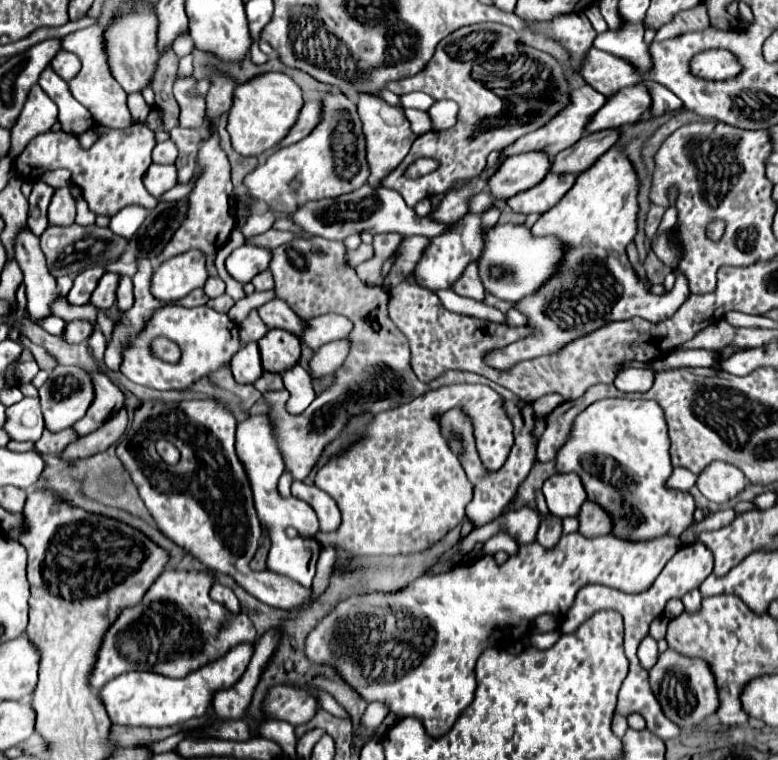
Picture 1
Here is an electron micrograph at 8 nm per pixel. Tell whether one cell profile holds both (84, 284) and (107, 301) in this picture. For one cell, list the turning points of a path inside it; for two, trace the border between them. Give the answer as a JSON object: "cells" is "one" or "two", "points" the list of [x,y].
{"cells":"two","points":[[90,302],[91,295],[93,294],[93,291],[97,288],[99,279],[102,279],[103,275],[106,274],[106,272]]}

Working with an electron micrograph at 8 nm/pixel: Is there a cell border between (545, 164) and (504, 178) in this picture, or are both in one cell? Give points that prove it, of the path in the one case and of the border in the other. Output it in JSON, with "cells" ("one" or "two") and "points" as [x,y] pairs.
{"cells":"one","points":[[524,166]]}

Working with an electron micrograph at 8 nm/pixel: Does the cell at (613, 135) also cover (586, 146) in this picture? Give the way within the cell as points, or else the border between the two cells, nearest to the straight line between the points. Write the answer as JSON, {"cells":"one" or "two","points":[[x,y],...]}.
{"cells":"one","points":[[593,149]]}

